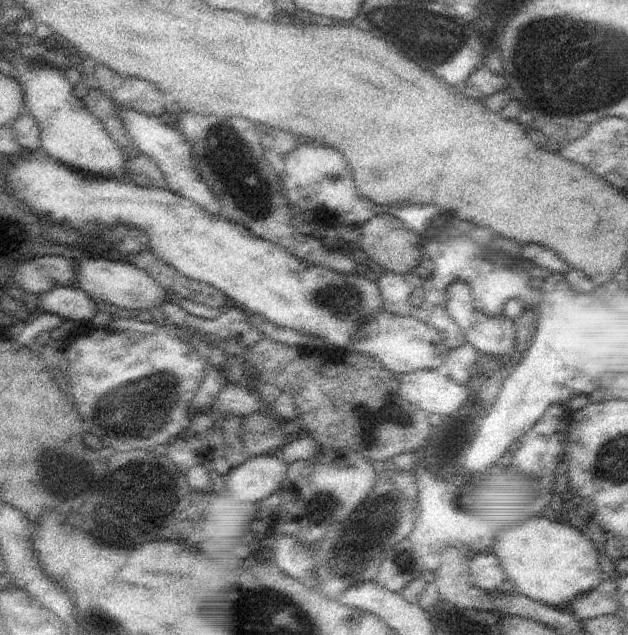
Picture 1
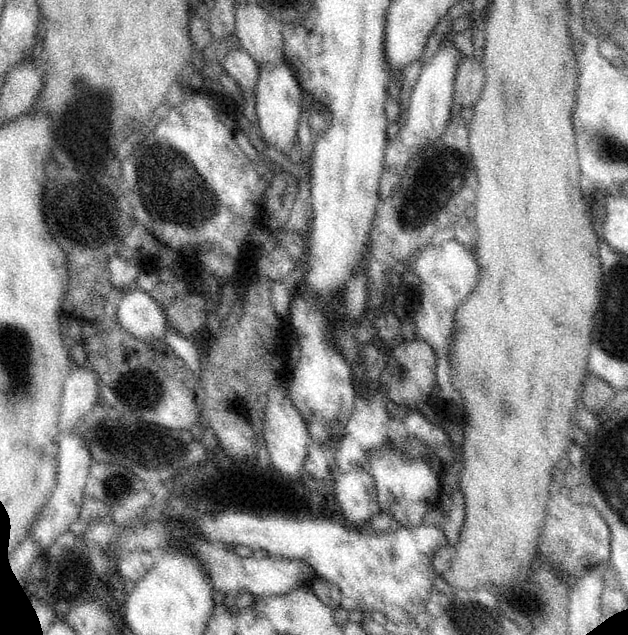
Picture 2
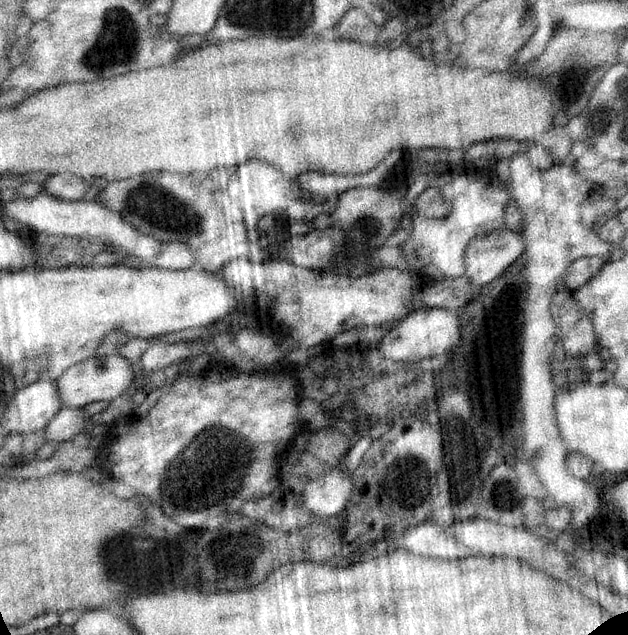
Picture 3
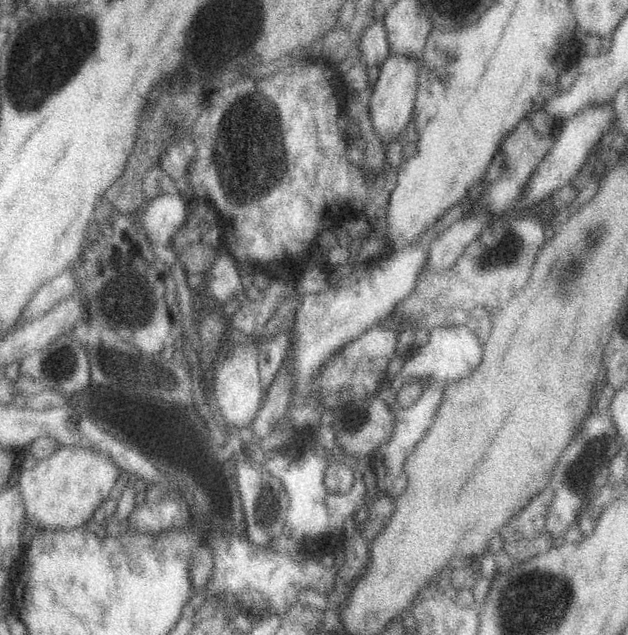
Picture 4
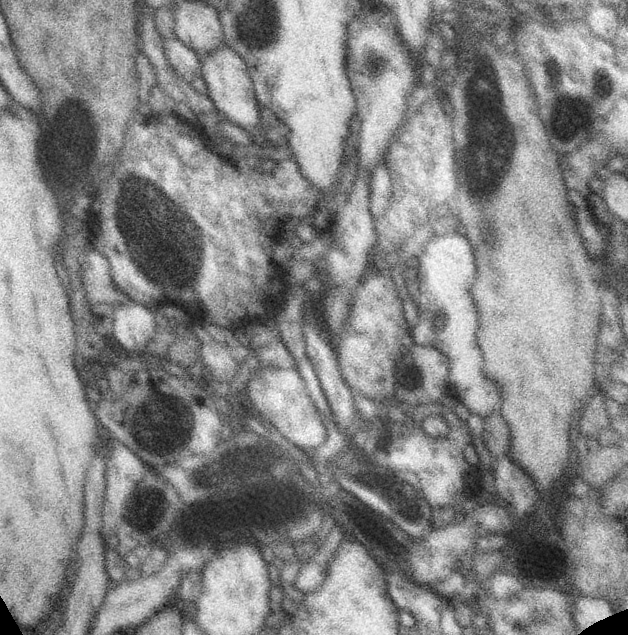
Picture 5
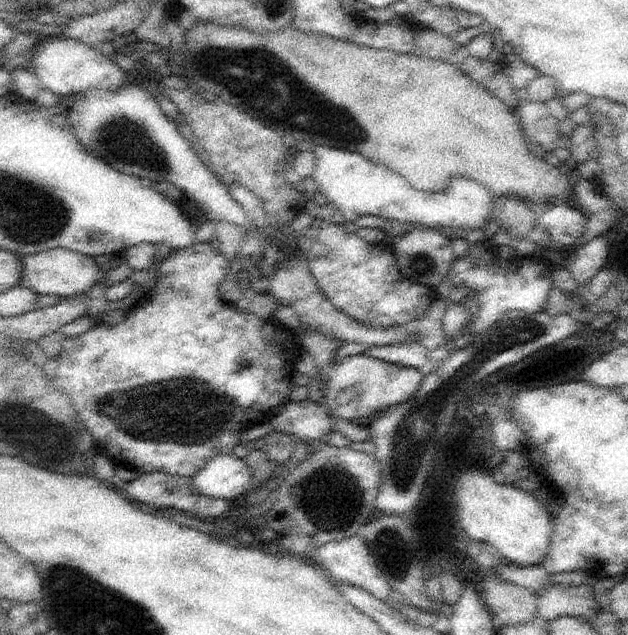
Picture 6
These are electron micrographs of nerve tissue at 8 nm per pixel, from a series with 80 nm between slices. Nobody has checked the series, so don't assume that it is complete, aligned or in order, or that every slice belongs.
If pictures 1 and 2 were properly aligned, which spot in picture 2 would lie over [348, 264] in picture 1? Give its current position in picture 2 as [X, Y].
[376, 331]

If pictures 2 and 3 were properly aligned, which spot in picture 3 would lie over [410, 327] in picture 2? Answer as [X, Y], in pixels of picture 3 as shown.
[313, 221]

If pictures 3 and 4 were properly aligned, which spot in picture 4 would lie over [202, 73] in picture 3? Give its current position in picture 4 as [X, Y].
[578, 370]

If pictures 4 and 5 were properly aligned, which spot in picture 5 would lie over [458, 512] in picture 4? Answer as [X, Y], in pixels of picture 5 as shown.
[548, 377]

